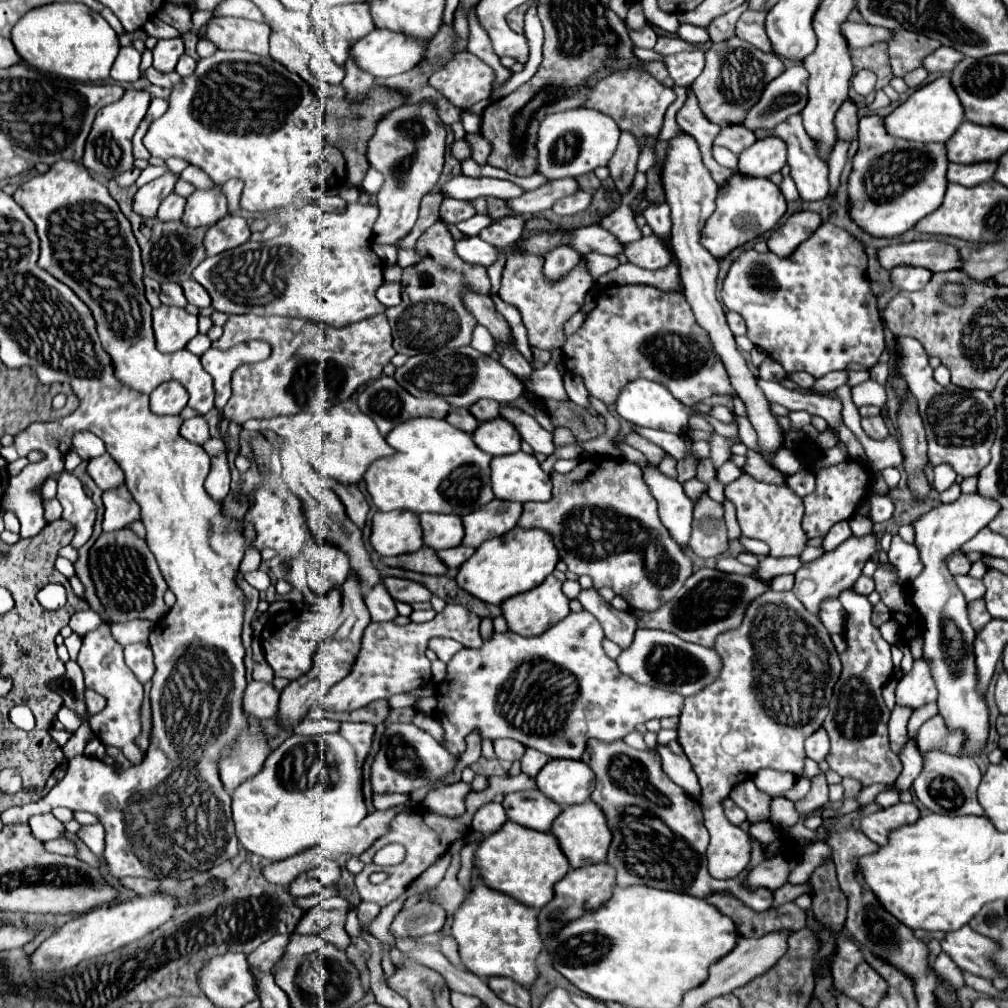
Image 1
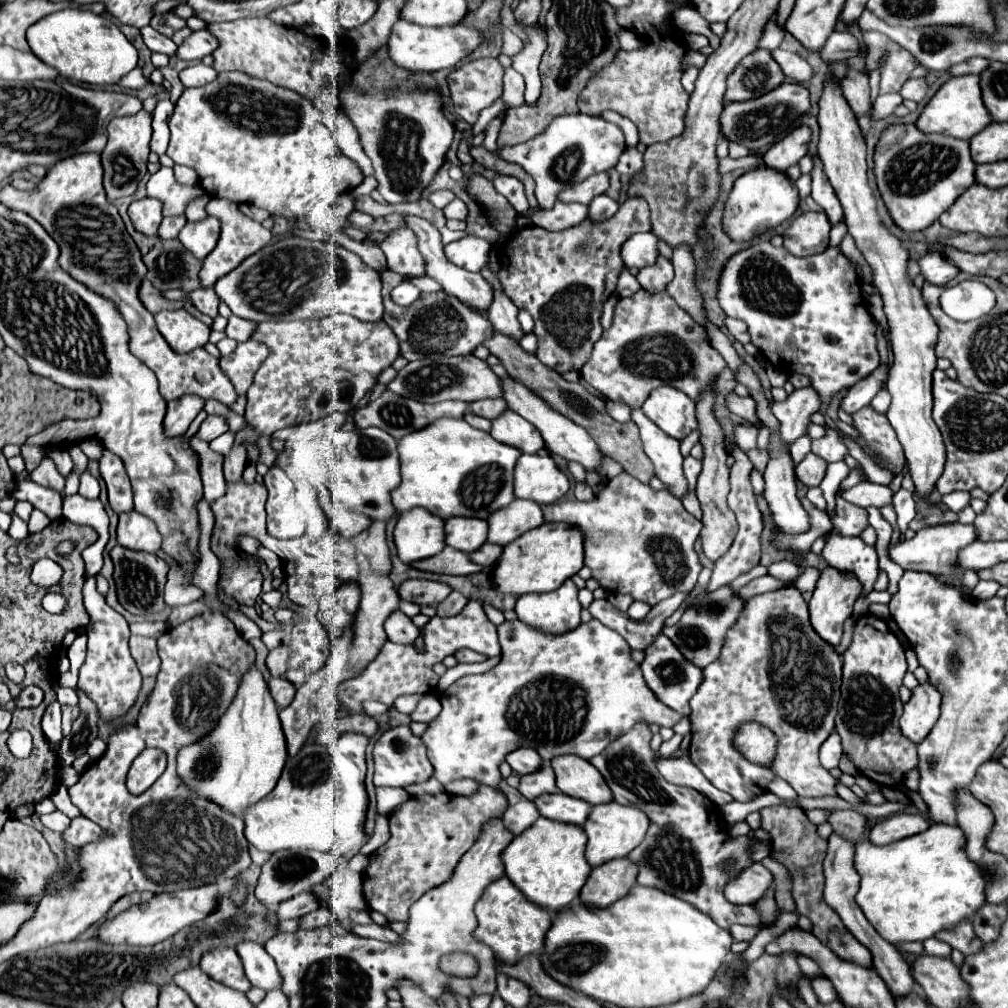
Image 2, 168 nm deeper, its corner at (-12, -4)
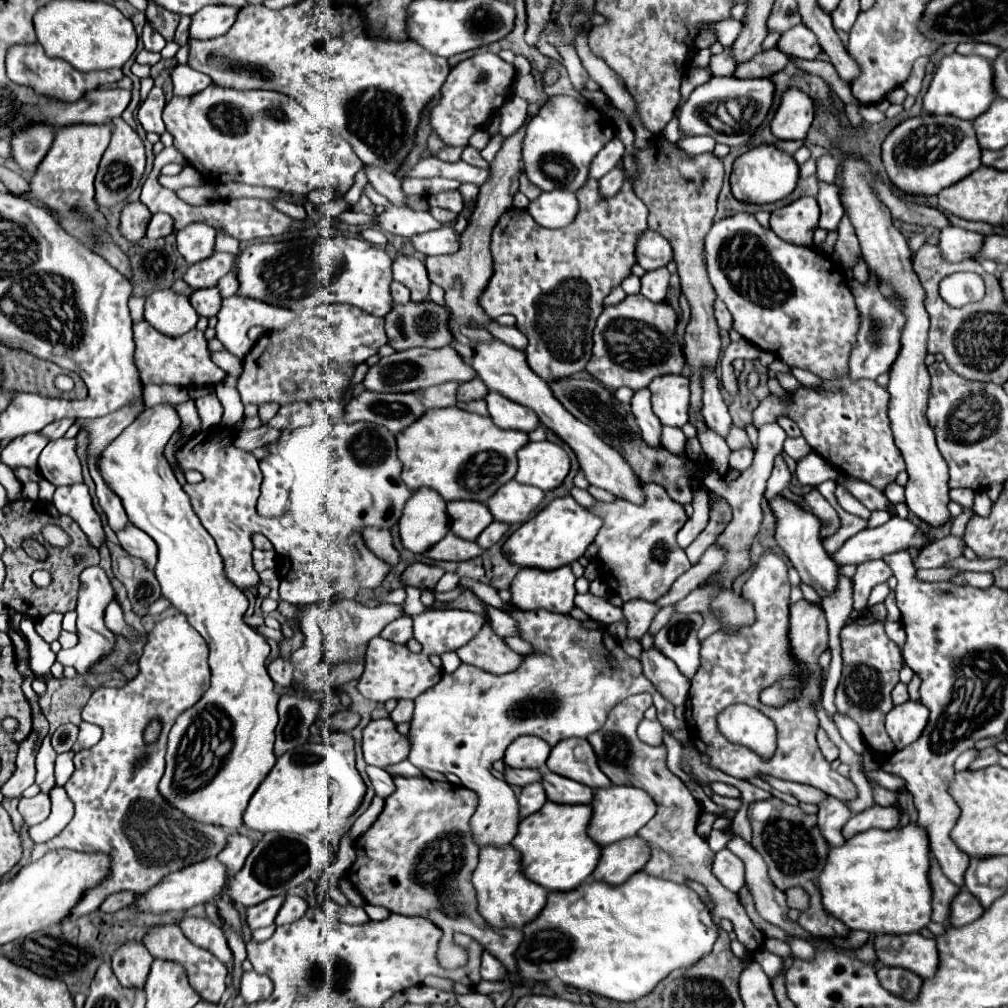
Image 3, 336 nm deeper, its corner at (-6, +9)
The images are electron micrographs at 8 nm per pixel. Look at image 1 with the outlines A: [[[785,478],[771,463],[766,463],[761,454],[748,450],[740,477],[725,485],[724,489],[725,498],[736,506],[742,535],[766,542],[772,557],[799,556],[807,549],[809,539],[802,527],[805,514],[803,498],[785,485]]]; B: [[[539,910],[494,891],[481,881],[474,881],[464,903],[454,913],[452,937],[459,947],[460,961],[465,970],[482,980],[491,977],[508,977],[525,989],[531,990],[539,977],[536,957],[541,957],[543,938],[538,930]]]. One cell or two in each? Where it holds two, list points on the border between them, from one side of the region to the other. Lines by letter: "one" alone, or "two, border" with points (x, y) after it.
A: two, border (743, 472), (747, 472), (766, 483), (784, 484)
B: one

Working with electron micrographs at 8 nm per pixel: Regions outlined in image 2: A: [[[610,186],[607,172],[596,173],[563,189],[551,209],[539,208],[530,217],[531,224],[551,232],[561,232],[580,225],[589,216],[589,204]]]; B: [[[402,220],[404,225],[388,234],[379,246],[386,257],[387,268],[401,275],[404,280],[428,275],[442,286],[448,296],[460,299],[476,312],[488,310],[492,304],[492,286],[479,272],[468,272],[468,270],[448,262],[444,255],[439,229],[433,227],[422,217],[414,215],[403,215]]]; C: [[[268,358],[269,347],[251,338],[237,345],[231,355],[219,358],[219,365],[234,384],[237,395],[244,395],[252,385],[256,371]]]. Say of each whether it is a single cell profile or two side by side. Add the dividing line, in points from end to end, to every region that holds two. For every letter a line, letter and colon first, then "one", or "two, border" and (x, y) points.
A: two, border (559, 201), (574, 201), (588, 205)
B: two, border (404, 225), (414, 234), (417, 250), (423, 259), (426, 274)
C: one

